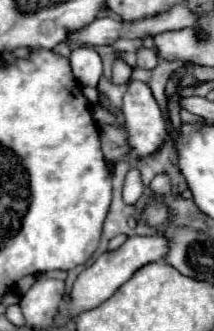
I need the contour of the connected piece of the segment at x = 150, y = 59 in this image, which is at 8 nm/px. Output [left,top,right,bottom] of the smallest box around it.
[138,48,158,70]

